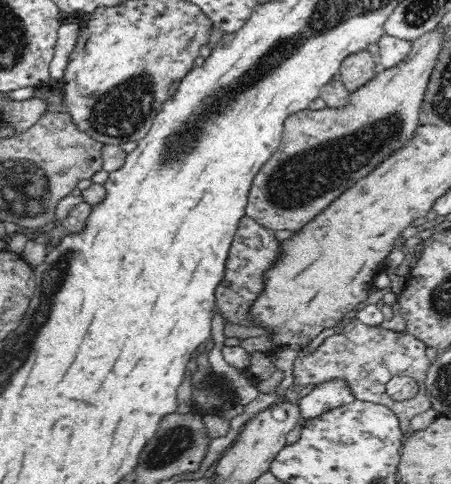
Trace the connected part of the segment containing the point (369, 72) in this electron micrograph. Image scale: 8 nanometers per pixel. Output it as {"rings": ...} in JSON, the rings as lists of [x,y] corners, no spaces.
{"rings":[[[366,50],[355,53],[343,60],[339,72],[343,85],[352,92],[371,81],[371,78],[374,78],[378,71],[377,57]]]}

